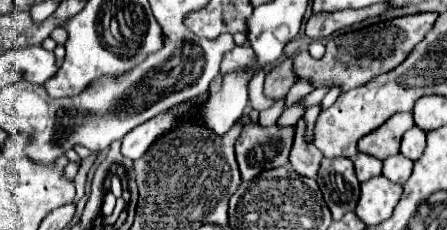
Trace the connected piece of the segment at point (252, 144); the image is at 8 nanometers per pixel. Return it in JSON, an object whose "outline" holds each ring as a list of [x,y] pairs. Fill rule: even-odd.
{"outline":[[[244,120],[242,134],[236,142],[236,160],[242,180],[252,180],[272,166],[288,164],[294,142],[294,126],[260,126],[260,122]]]}

